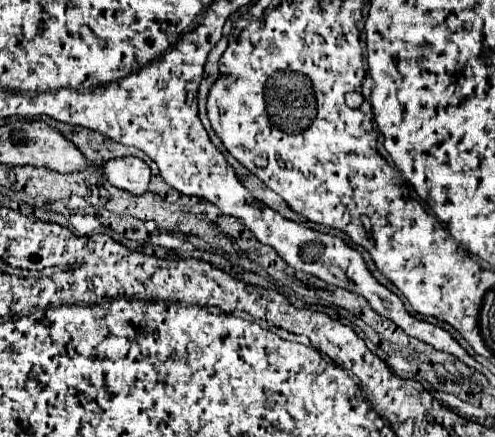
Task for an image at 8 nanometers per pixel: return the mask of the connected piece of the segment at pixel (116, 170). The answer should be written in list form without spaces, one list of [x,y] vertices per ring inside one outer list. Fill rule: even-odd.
[[[122,157],[122,159],[112,159],[100,167],[100,171],[106,175],[106,179],[132,193],[132,195],[142,195],[148,189],[150,183],[150,167],[138,159],[138,157]]]

